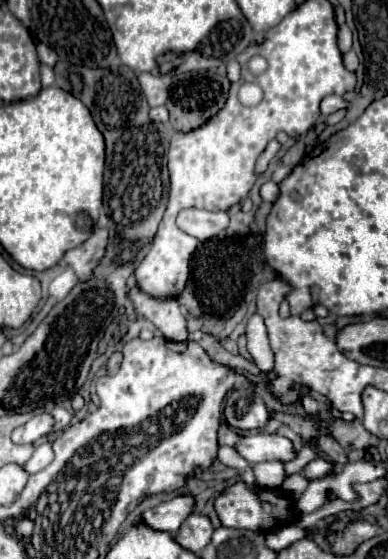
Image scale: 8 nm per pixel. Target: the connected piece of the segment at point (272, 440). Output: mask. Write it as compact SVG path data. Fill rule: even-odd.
M222 425L218 433L218 443L234 447L248 463L256 465L262 461L290 461L294 459L294 445L290 439L270 433L256 433L256 435L238 435L236 431Z

